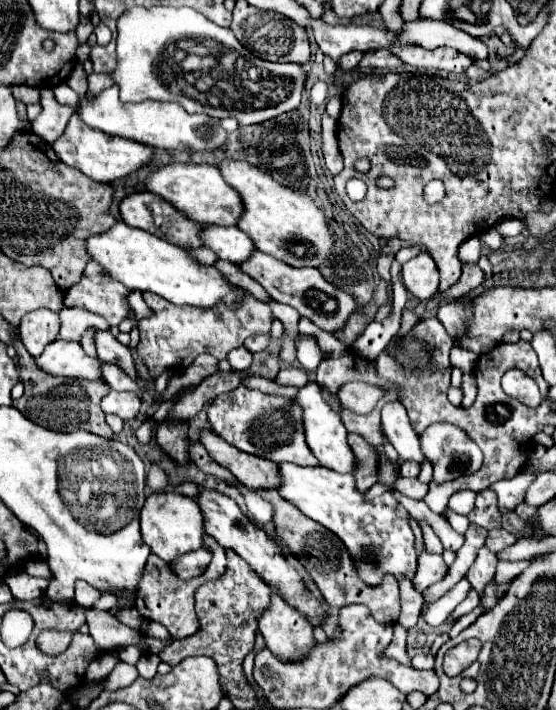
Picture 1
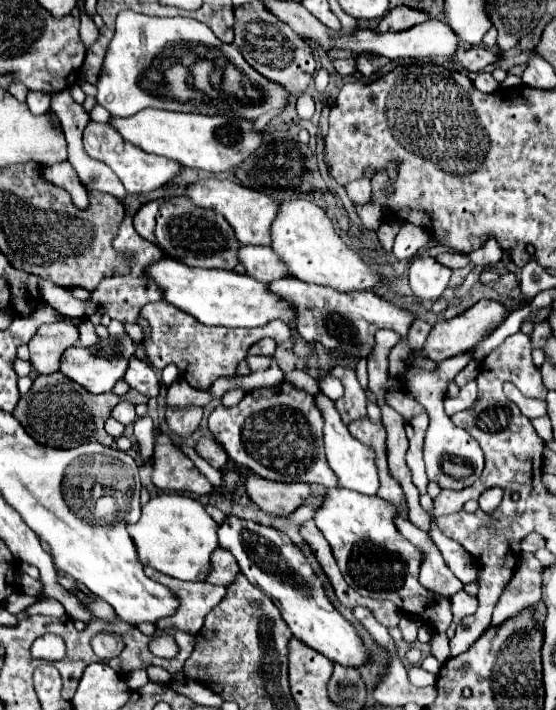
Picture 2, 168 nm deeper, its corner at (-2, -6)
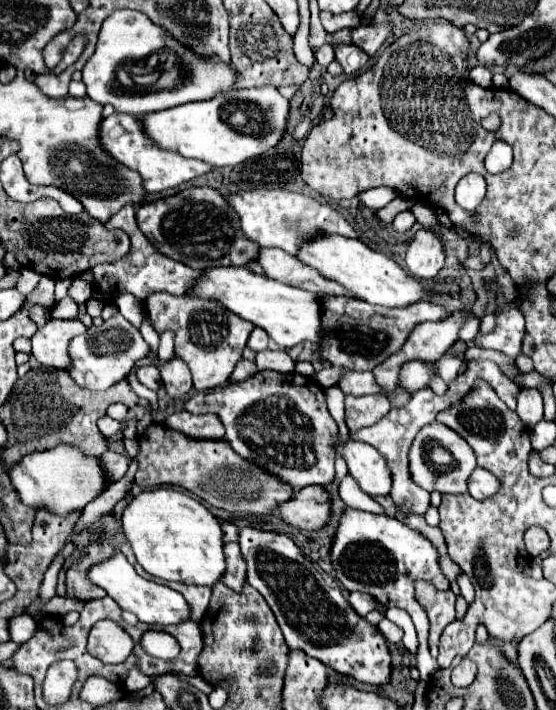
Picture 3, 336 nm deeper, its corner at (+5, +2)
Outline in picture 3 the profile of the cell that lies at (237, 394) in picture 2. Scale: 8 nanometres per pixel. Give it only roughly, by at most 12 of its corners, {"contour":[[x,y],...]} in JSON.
{"contour":[[241,359],[230,376],[240,382],[258,372],[254,361]]}

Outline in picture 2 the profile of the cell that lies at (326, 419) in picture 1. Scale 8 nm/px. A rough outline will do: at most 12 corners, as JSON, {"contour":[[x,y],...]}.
{"contour":[[316,395],[340,487],[376,495],[374,451],[354,439],[334,401]]}

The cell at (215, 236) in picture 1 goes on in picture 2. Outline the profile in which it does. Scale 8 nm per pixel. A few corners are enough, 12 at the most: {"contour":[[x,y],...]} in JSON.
{"contour":[[242,247],[238,259],[256,281],[292,277],[270,247]]}

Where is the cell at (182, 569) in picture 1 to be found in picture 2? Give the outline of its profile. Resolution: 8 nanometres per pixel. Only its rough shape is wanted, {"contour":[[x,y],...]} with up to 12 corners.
{"contour":[[218,547],[208,583],[228,587],[240,573],[234,555]]}

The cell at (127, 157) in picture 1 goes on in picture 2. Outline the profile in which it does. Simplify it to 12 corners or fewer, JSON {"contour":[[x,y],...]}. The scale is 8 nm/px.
{"contour":[[90,121],[84,149],[128,193],[172,183],[178,161],[146,155],[110,123]]}

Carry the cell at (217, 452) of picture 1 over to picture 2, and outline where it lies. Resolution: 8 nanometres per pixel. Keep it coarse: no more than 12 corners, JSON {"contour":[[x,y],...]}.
{"contour":[[246,475],[248,497],[286,517],[310,497],[310,485]]}

